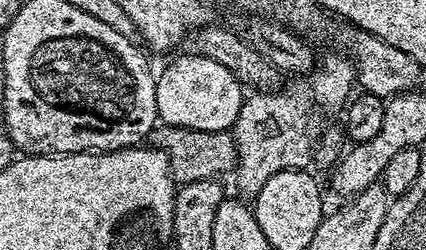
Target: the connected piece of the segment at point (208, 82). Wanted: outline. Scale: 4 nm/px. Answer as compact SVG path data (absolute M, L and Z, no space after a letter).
M194 54L179 56L163 73L158 73L155 82L155 97L159 120L178 128L189 130L205 130L206 132L225 132L234 129L235 119L245 99L244 85L234 76L230 68L221 66L221 62L213 62L213 58L205 58Z

